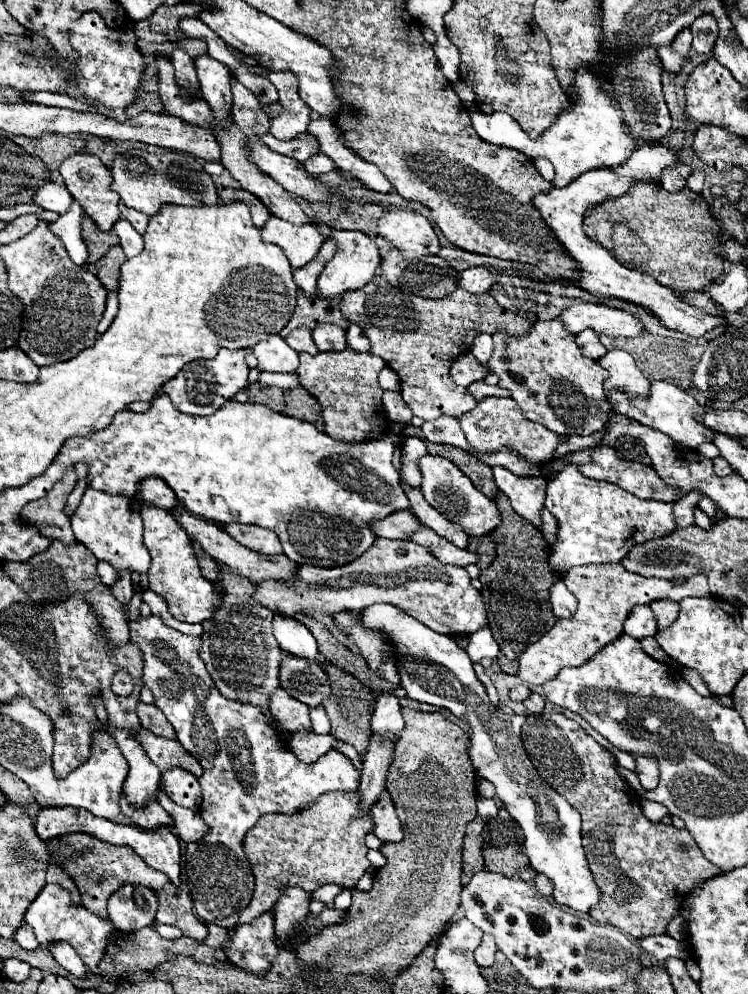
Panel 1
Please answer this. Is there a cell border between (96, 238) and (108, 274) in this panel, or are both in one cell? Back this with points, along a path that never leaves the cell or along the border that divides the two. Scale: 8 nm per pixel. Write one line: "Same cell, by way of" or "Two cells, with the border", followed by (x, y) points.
Two cells, with the border (87, 264), (97, 263), (100, 259), (102, 259), (104, 255), (108, 254), (108, 251), (110, 251), (112, 247), (115, 247), (116, 245), (120, 244)

